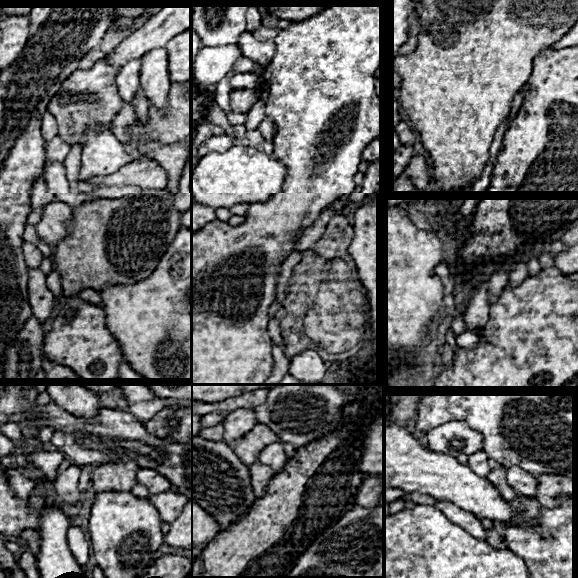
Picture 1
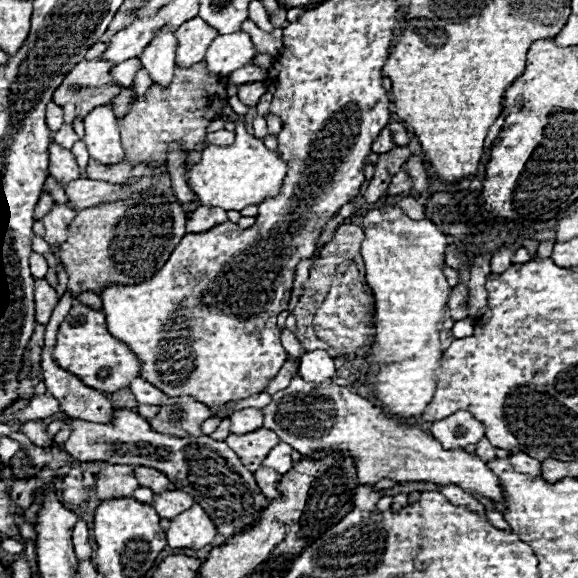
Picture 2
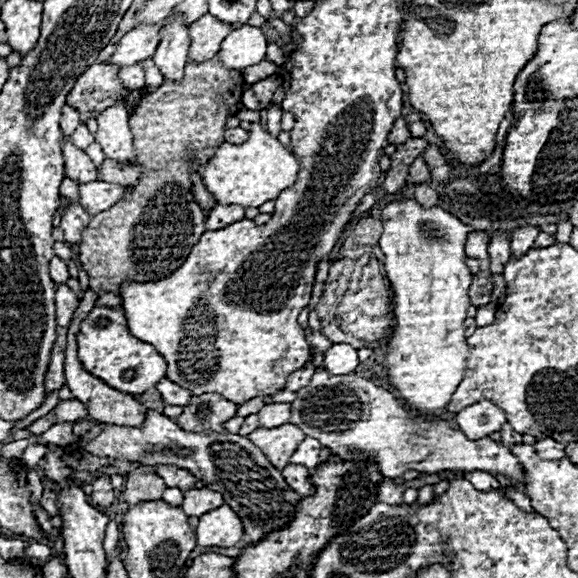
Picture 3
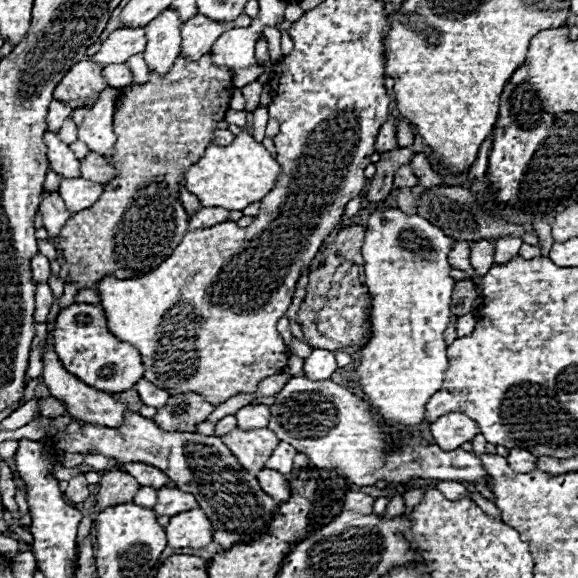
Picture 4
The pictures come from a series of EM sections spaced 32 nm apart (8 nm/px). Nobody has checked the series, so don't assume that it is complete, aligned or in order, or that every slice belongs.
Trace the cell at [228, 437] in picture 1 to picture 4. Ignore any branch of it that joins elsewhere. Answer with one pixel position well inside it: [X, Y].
[251, 417]

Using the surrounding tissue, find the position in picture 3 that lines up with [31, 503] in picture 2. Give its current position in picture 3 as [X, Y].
[59, 507]

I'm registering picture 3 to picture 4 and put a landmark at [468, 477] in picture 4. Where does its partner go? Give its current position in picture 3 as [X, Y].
[495, 465]

